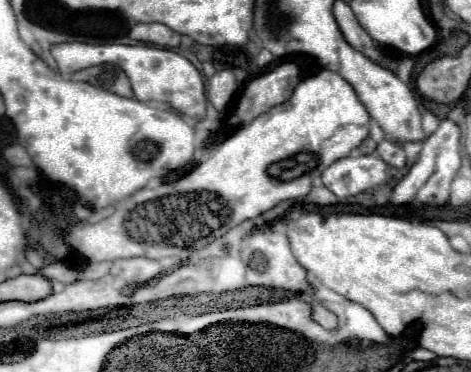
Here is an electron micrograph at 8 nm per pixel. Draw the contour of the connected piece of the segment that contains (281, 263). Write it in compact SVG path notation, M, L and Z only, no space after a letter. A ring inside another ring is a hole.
M253 230L249 236L247 248L241 252L243 262L249 266L247 268L247 284L249 286L265 286L265 288L281 288L289 294L299 296L301 300L307 300L313 308L313 319L324 328L333 330L337 327L336 316L323 308L319 300L315 300L315 288L307 280L305 268L295 260L291 248L289 248L289 238L285 234L277 234L271 230Z

